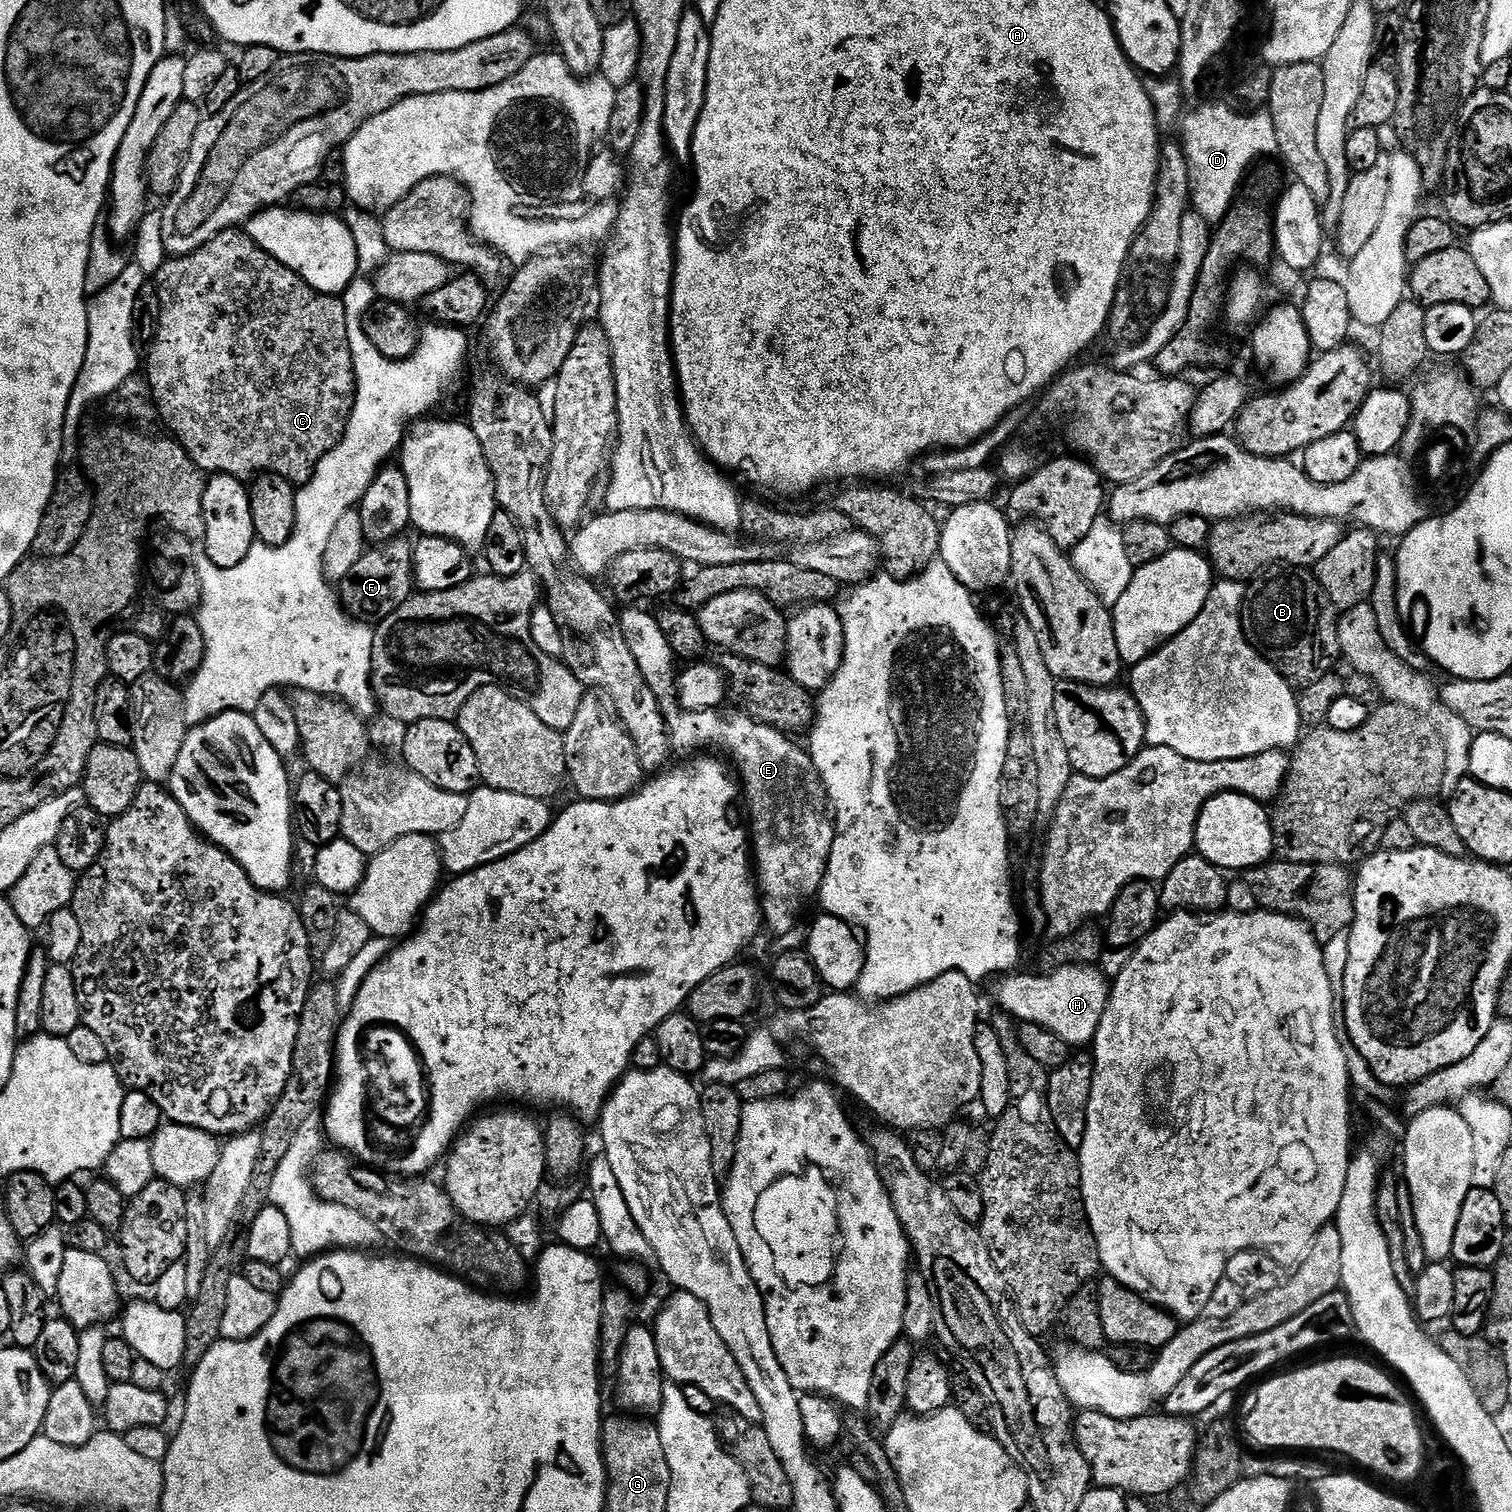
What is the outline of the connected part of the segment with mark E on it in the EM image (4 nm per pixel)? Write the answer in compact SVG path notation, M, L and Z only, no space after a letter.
M628 606L625 612L619 613L620 625L622 626L622 634L626 638L626 646L630 646L630 654L634 654L634 662L638 662L638 670L642 670L642 678L646 678L646 682L650 686L650 690L654 690L657 700L660 702L660 707L664 709L666 713L666 719L668 722L668 735L670 737L670 744L673 749L676 748L680 752L692 752L691 754L699 753L701 750L716 750L712 748L721 748L725 752L723 755L727 757L729 761L734 765L736 763L735 771L740 771L739 779L742 781L742 792L748 795L748 812L752 815L752 828L750 824L750 852L754 857L754 879L758 885L758 892L760 895L760 910L762 913L763 923L766 928L769 928L776 936L784 936L792 927L796 924L796 919L800 916L800 911L808 904L808 899L815 897L820 890L820 883L822 878L826 874L828 869L828 859L830 858L830 850L832 849L832 843L836 837L836 826L833 817L830 815L830 805L828 802L828 791L826 786L822 782L822 778L818 774L818 770L814 766L812 757L808 755L807 751L803 747L800 748L795 744L791 735L782 733L776 728L771 728L768 724L760 724L753 716L747 716L743 710L737 710L735 707L728 708L729 706L721 706L719 708L707 708L701 712L691 712L685 708L678 706L676 698L676 685L678 683L678 657L670 650L670 642L666 642L666 634L662 634L662 626L658 626L655 615L650 611L647 612L647 607L644 606Z

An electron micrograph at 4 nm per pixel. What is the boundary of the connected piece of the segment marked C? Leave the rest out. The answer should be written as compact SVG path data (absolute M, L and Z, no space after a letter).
M227 228L190 254L165 259L154 275L154 283L160 299L160 325L156 340L146 352L146 381L159 419L168 423L169 430L173 432L169 433L176 443L183 446L188 457L205 474L252 478L257 474L273 472L294 486L306 483L314 474L320 459L334 450L334 446L338 446L344 437L356 401L356 367L352 361L354 349L348 341L348 312L340 301L343 299L339 295L327 296L324 292L316 292L301 276L294 274L294 270L282 266L282 262L266 254L262 246L250 239L247 231L236 228Z

